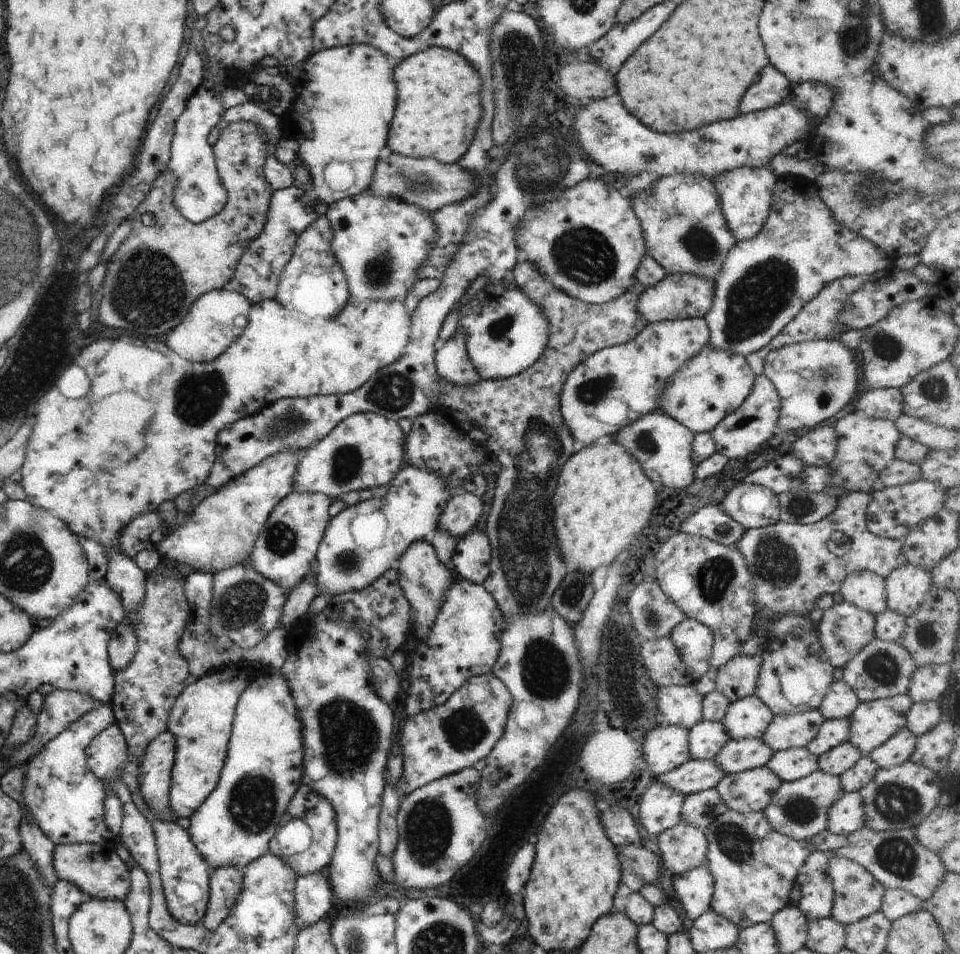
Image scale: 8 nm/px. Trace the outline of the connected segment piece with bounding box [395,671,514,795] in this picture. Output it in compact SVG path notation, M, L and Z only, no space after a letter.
M492 671L489 674L474 676L468 682L490 684L488 700L474 704L470 700L468 684L462 684L448 698L445 705L432 706L430 710L412 714L402 724L398 742L402 752L402 774L395 784L406 795L450 774L470 767L480 767L496 746L496 742L502 738L508 714L514 704L510 692Z

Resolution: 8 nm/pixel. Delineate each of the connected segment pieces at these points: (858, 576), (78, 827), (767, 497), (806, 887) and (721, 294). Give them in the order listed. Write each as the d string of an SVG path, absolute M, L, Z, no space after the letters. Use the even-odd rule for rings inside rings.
M868 570L848 574L842 580L839 596L843 601L854 604L860 610L870 612L874 616L889 610L885 579Z
M108 703L99 704L94 711L86 712L76 722L66 726L54 740L50 740L41 750L24 764L21 808L26 808L36 826L54 845L90 843L102 845L114 840L113 833L104 823L104 786L86 762L86 748L104 728L115 724L114 714Z
M732 484L719 506L746 529L766 527L780 521L778 496L759 485Z
M812 852L796 878L800 886L797 906L809 922L831 917L834 890L827 872L829 860L824 853Z
M779 176L766 224L754 238L734 244L716 278L712 306L704 316L710 332L709 344L726 354L746 357L765 348L828 283L849 275L880 274L891 267L892 261L874 243L842 228L842 224L834 220L810 179Z

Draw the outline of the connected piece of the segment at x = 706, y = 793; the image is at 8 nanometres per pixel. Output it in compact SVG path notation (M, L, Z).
M708 789L684 798L682 821L698 829L706 830L718 816L728 810L718 792L715 789Z

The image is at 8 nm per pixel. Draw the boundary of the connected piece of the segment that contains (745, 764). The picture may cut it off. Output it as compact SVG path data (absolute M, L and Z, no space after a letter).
M730 739L715 762L726 775L739 774L767 766L774 753L761 739Z

